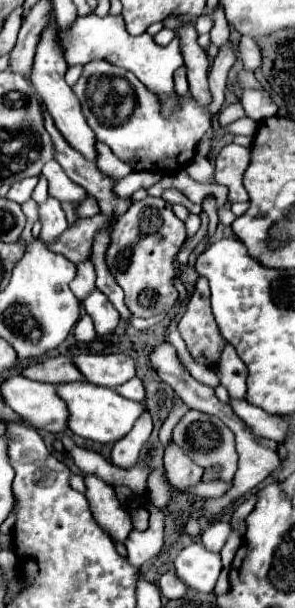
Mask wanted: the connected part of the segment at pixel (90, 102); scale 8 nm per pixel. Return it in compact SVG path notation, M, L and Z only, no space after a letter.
M104 59L86 63L84 73L72 91L80 99L82 113L96 137L122 161L130 163L134 171L178 171L180 167L186 167L196 155L198 141L212 127L210 115L204 115L206 111L188 97L182 99L182 107L170 119L164 119L158 97L148 91L134 73Z

